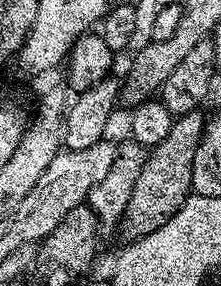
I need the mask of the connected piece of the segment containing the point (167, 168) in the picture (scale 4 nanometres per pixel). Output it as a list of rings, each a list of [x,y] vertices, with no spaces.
[[[194,110],[175,118],[167,138],[149,150],[120,222],[124,240],[138,240],[162,227],[191,194],[192,160],[195,158],[200,135],[205,129],[205,116],[200,114],[199,110]]]

